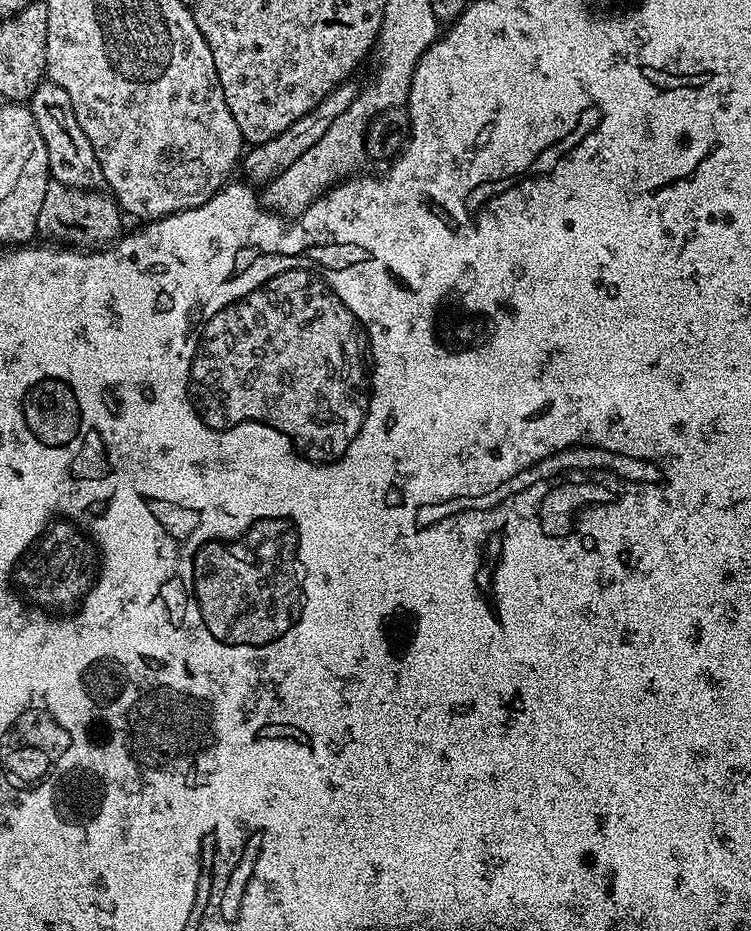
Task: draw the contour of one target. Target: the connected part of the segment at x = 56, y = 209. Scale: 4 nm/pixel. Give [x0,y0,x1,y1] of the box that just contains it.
[36,182,120,250]

